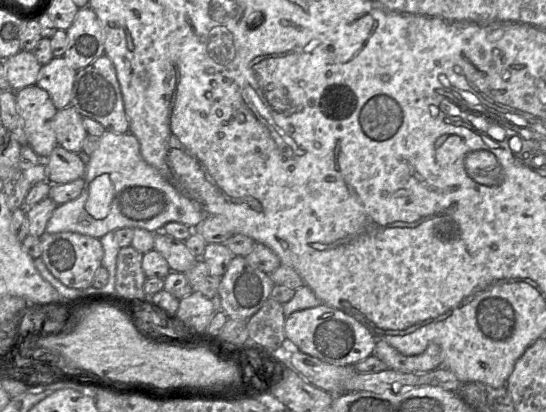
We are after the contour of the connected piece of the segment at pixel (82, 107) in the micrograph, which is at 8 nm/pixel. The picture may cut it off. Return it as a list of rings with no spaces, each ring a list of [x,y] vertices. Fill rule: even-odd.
[[[106,54],[77,71],[73,85],[71,106],[75,107],[82,117],[88,117],[100,123],[106,131],[114,133],[129,132],[129,121],[125,113],[116,69]]]

